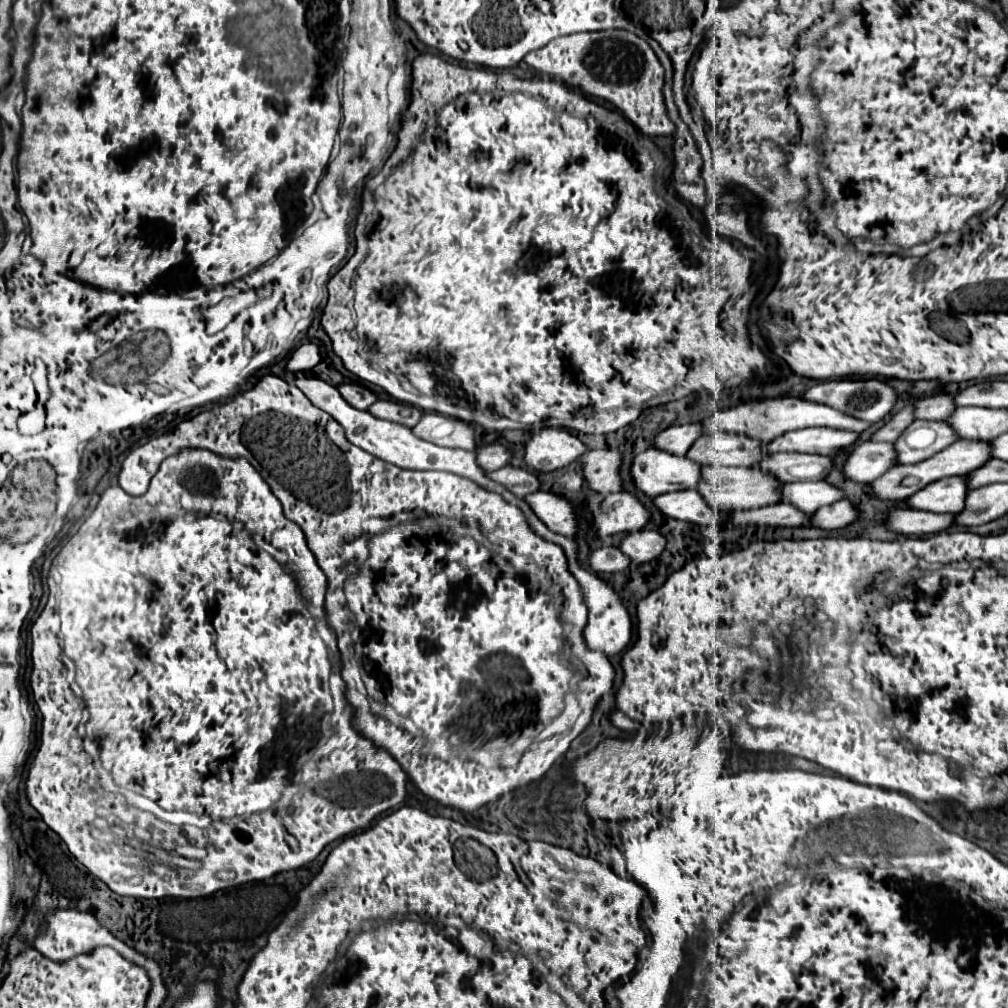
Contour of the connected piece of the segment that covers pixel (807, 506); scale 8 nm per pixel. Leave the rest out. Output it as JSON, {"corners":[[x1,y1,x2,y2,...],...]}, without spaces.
{"corners":[[796,481,782,485,782,503,788,503,804,513,844,499,844,493,824,481]]}

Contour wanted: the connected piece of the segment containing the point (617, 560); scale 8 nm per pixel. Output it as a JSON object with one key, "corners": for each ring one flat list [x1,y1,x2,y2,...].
{"corners":[[618,547,594,549,588,557,588,569,594,573,618,573,624,571,630,561,620,553]]}

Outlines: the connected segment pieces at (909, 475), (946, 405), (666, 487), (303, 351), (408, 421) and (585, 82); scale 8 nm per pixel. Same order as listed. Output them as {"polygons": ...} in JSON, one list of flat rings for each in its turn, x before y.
{"polygons":[[[954,441,954,445,948,445,934,457,914,463,914,465,896,465,890,469,890,473,884,473,878,477,878,481,870,483,872,495,882,501,904,501,906,497,914,495,916,491,924,489,928,483,944,479,944,477,954,477,954,475,966,475,980,465,984,465,990,459,990,445,986,441]],[[940,393,926,399,918,399,914,403,914,419,926,421,944,421,954,411,954,395]],[[646,449,634,457,630,475,638,491,656,497,670,491,694,489,700,479,700,469,698,463,686,457,670,455,660,449]],[[304,343,300,345,288,359,286,367,288,371,296,373,296,371,308,371,312,367,316,367,320,361,320,353,318,353,318,347,314,343]],[[382,399,372,403,368,407,368,411,378,419,390,419,390,421,402,423,406,427,414,427,422,417,422,411,412,405,398,403,398,401,382,401]],[[606,29,562,35,542,49,528,53,524,61,534,71,548,73,564,85,580,89,586,97,598,97,612,103,642,135,672,135,676,129,666,115,662,99,664,69,650,45,630,31]]]}

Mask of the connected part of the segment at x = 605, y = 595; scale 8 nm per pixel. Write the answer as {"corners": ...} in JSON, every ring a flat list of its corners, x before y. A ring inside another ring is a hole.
{"corners":[[474,481,474,483,480,485,480,487,484,487,486,491,492,491,492,493,502,495,504,501,516,505,516,507,524,513,524,517,530,521,530,529,534,529,534,533,538,533,540,537,546,537,546,541,554,541,556,545,562,547,562,551,566,553,566,559,568,559,568,569,570,569,570,573,574,575,574,579,578,581,580,591,582,591,582,597,584,597,584,603,586,603,586,607,588,607,588,623,586,623,586,627,584,627,584,641,586,641,586,647,588,647,588,649,594,649,594,651,600,651,600,653,606,653,608,657,614,657,614,655,620,653,624,647,628,647,630,637,632,637,632,621,630,621,630,615,628,615,624,603,620,601,620,597,614,593,614,589,612,589,606,581,598,579,594,573,590,573,590,571,586,571,584,567,580,567,578,555,574,557,574,549,578,549,576,543,574,543,570,537,556,535,556,533,552,533,550,529,546,529,546,525,532,513,532,509,530,509,520,497,512,495,510,491,506,491,502,485,498,485,498,483,494,483,494,481]]}

